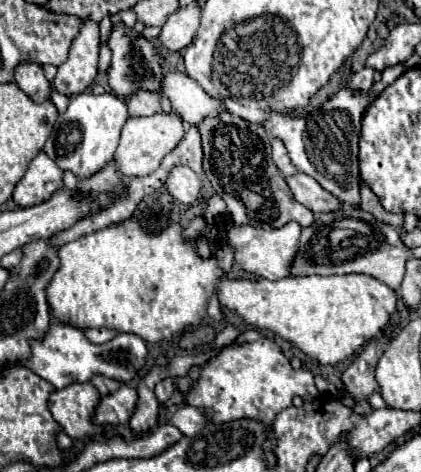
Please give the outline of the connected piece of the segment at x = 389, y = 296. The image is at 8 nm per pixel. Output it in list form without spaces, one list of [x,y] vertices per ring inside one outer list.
[[[362,273],[286,277],[278,281],[230,281],[224,277],[220,285],[220,303],[238,313],[246,323],[292,341],[306,355],[326,365],[350,359],[362,351],[370,339],[382,333],[390,323],[390,315],[396,311],[398,293]]]

